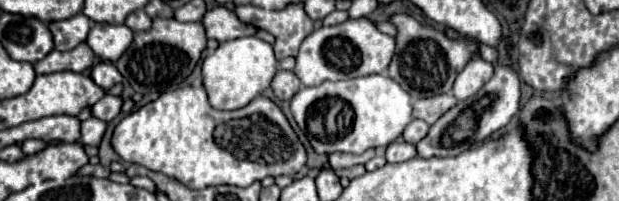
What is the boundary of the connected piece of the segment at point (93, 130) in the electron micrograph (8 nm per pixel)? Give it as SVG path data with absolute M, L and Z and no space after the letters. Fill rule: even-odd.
M89 117L87 121L81 123L81 143L83 145L99 145L101 143L101 137L105 133L105 127L107 123L101 121L101 119L95 119L95 117Z

